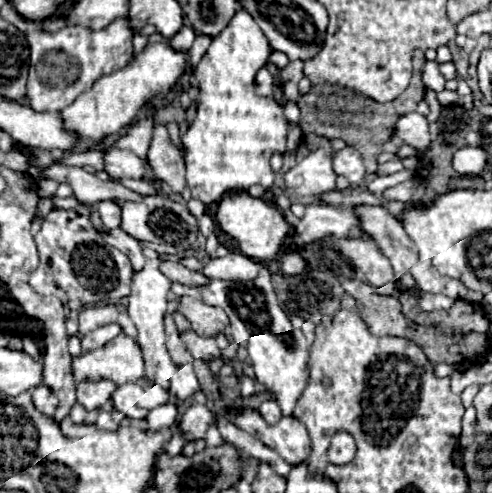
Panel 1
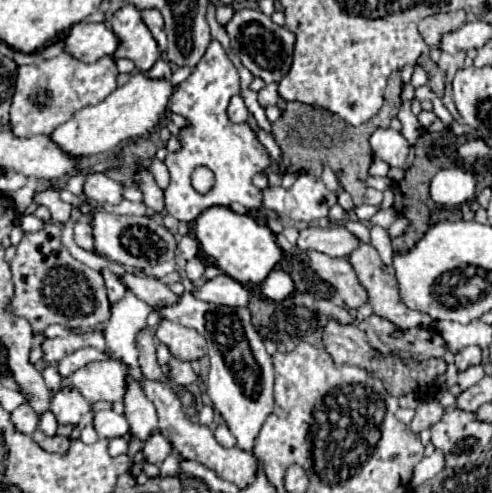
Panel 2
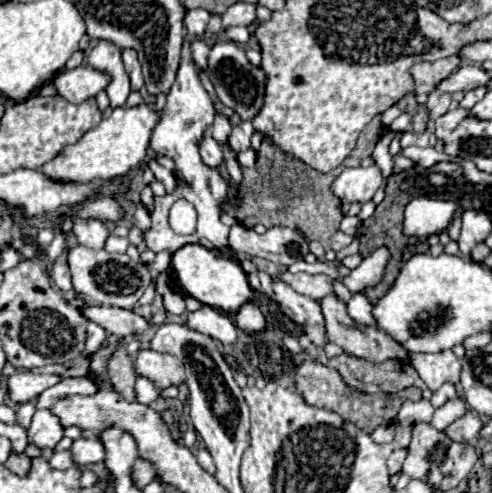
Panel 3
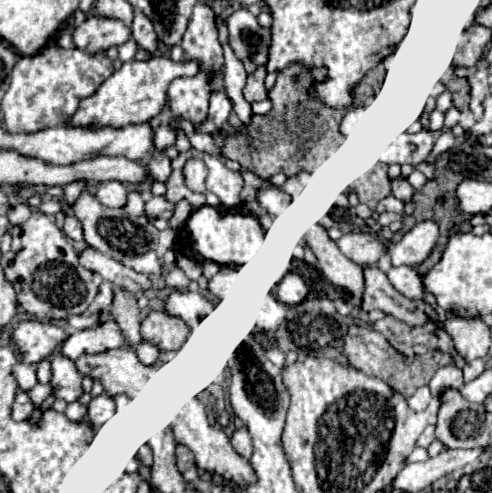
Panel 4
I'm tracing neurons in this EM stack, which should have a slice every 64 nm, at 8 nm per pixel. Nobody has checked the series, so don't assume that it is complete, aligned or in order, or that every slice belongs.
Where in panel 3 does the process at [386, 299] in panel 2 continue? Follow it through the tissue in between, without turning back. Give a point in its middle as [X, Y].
[361, 341]

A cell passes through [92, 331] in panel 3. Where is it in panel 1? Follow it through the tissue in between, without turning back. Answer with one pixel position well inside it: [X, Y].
[118, 238]

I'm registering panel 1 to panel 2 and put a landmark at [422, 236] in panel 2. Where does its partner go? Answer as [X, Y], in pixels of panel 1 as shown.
[443, 205]

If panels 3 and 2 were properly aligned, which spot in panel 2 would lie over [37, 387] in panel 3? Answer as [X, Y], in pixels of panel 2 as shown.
[63, 351]

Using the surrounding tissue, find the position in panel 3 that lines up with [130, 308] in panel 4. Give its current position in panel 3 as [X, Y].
[122, 350]

